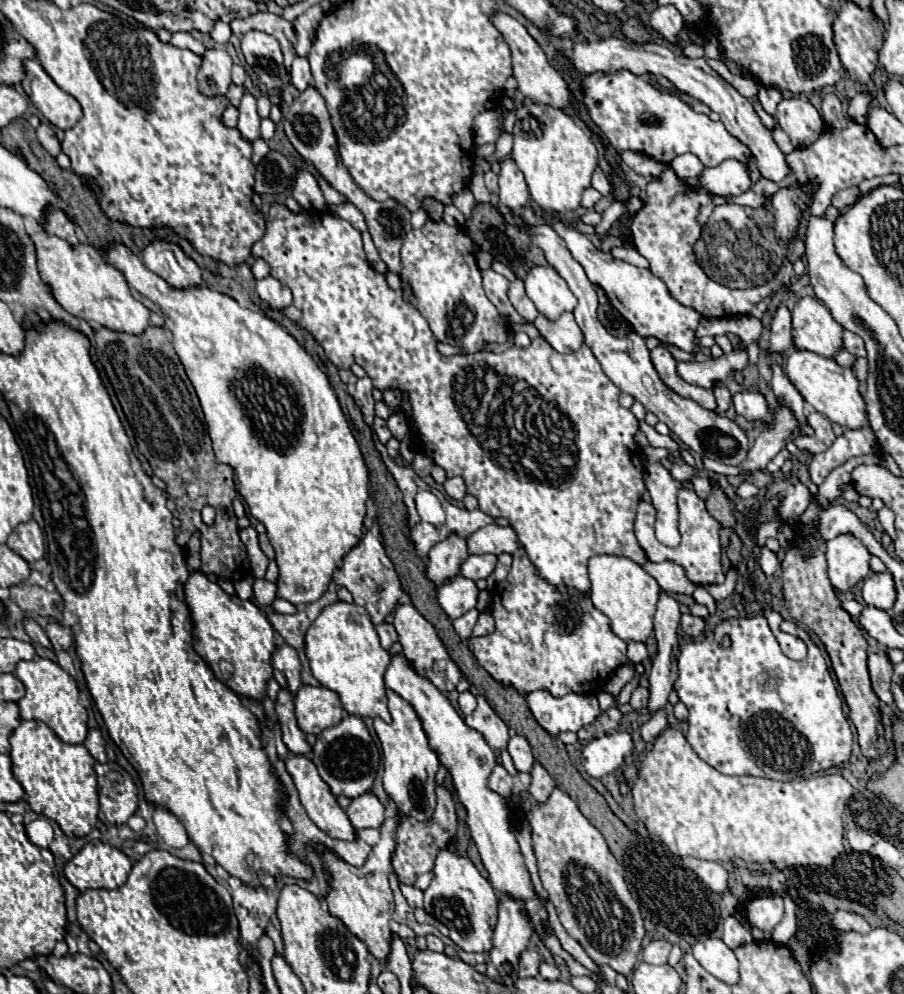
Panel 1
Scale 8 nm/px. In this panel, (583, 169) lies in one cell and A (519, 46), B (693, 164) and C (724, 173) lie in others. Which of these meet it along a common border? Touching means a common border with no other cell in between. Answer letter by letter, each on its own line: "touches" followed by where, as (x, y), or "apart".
A: touches (546, 104)
B: apart
C: apart

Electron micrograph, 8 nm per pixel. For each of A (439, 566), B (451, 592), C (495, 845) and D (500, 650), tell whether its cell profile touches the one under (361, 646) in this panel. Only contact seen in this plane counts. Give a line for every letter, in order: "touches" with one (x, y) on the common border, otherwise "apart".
A: apart
B: apart
C: touches (384, 672)
D: apart

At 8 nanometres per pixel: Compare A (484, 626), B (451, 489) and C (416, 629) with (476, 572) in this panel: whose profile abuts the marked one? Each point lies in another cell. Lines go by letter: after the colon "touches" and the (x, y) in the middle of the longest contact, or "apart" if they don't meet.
A: apart
B: apart
C: apart

